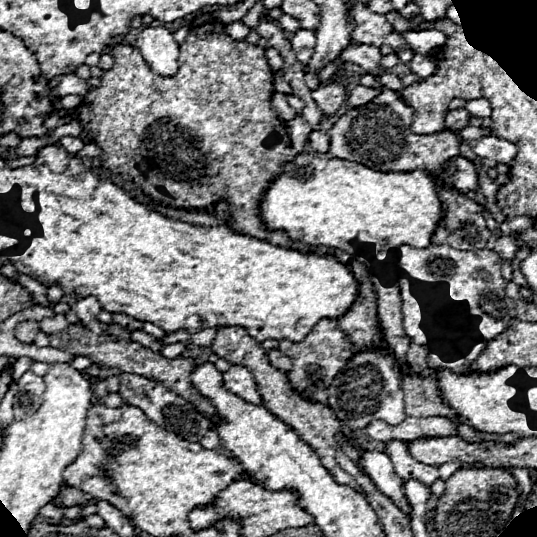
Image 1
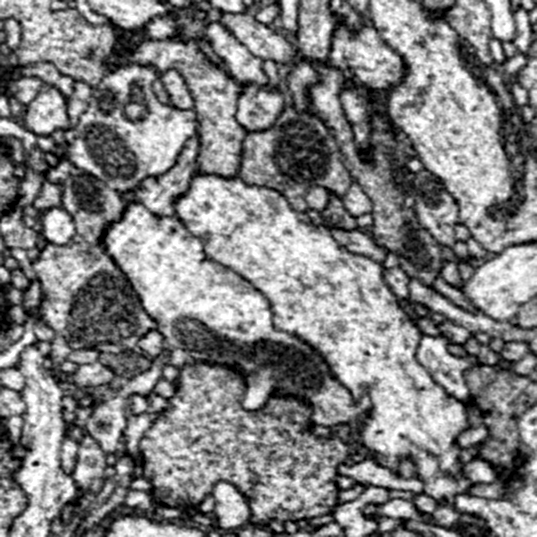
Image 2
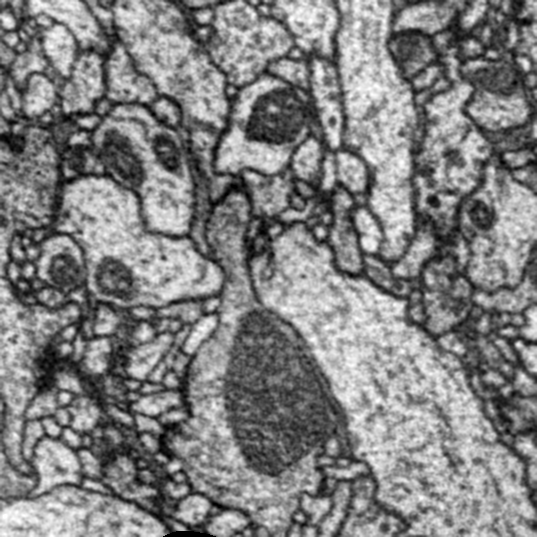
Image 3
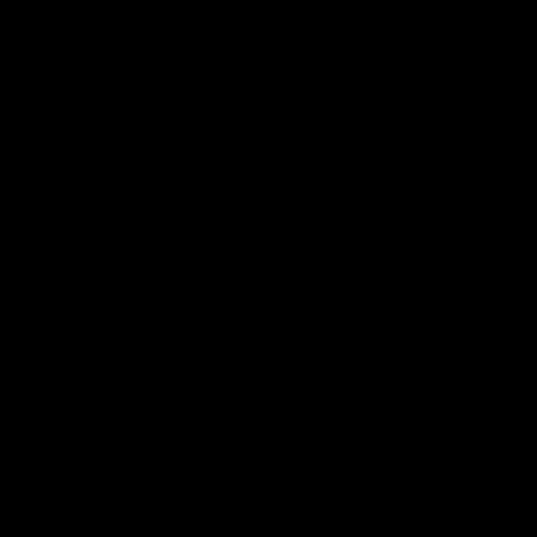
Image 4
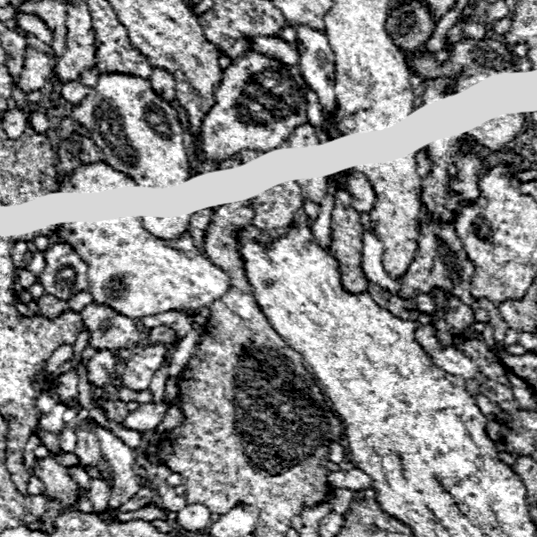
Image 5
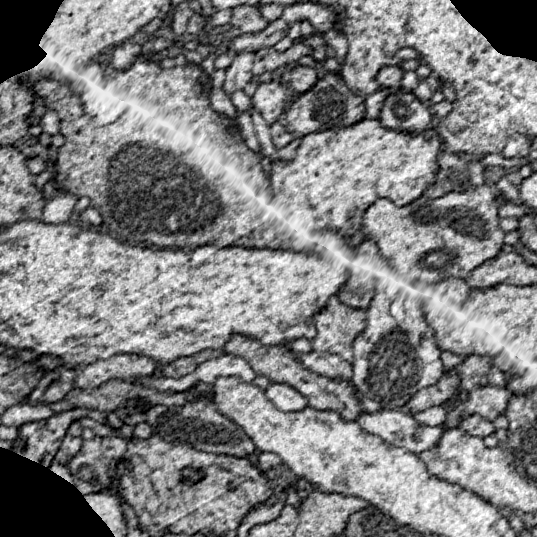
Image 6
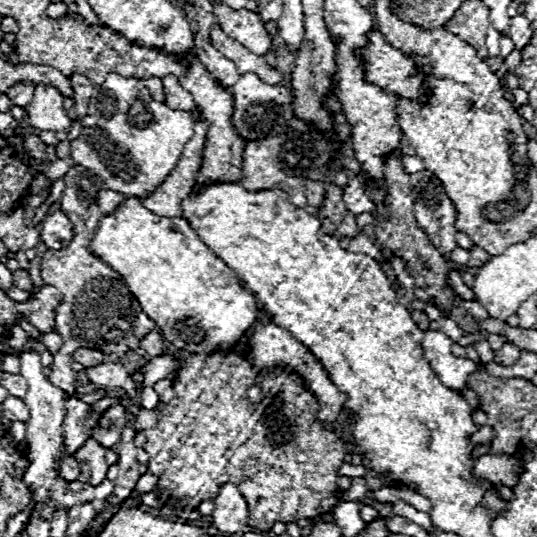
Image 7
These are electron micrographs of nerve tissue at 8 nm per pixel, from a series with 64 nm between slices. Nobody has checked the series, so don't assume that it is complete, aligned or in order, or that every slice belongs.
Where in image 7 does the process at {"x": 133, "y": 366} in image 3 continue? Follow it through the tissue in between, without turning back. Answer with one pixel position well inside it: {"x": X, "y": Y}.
{"x": 110, "y": 375}

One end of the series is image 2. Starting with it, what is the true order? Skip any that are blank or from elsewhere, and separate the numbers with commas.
2, 7, 1, 6, 5, 3

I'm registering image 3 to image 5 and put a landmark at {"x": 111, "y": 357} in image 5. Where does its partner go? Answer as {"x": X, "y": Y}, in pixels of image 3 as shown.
{"x": 109, "y": 345}

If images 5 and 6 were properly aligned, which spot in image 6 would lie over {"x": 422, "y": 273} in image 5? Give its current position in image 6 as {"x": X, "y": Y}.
{"x": 195, "y": 400}

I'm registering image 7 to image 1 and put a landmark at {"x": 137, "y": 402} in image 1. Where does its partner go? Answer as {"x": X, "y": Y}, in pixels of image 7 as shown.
{"x": 453, "y": 236}

